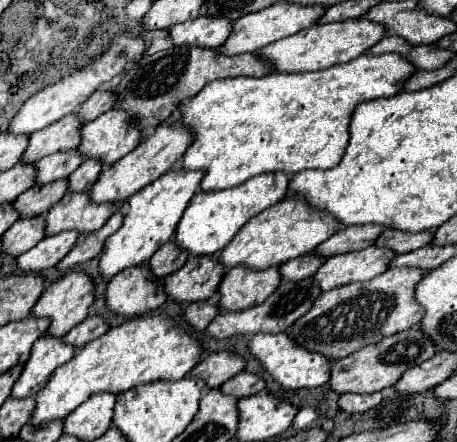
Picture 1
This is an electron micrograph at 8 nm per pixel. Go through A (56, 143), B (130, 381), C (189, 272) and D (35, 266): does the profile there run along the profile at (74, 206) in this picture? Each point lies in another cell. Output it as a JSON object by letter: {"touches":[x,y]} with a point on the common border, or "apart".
{"A":"apart","B":"apart","C":"apart","D":{"touches":[62,232]}}

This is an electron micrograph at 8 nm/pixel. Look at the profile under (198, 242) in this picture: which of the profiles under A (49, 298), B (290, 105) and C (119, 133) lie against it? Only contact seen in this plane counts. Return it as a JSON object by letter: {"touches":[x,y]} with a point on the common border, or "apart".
{"A":"apart","B":{"touches":[244,182]},"C":"apart"}

